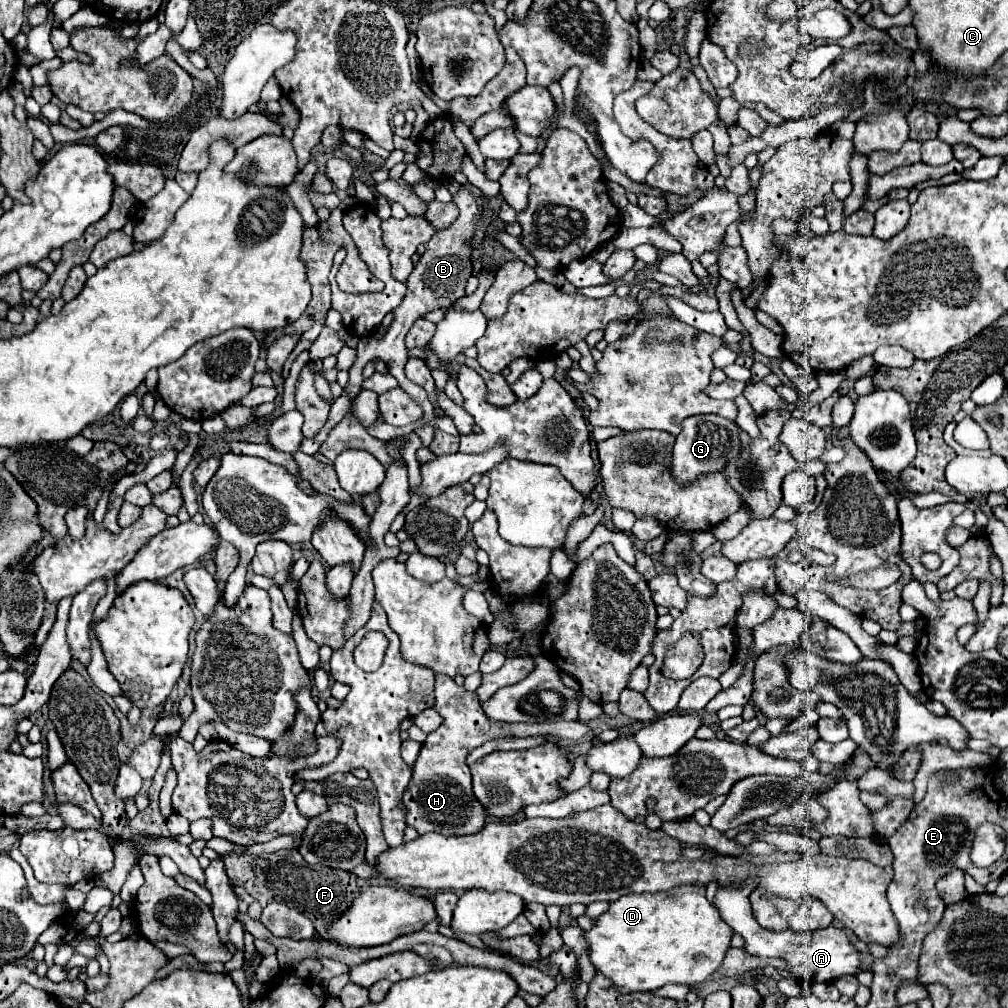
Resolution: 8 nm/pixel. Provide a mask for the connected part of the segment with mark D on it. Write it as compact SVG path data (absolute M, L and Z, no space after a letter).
M681 886L669 890L669 894L621 896L611 902L609 910L595 920L595 926L589 932L585 932L591 962L621 994L657 990L669 982L687 986L705 982L721 966L731 948L731 936L733 930L721 920L719 910L705 898L705 886Z

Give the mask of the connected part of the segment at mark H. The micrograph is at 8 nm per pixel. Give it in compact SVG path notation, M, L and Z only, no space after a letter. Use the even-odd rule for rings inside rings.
M435 676L435 710L443 716L443 724L427 734L425 744L421 746L419 758L413 766L413 778L403 794L403 804L407 806L407 824L417 828L419 834L439 832L445 836L451 834L475 834L485 824L485 808L475 800L471 790L471 772L465 766L467 754L481 746L483 742L501 738L501 736L555 736L579 740L591 732L587 724L553 720L545 724L507 724L491 722L479 704L475 692L467 692L463 686L457 686L453 678Z

